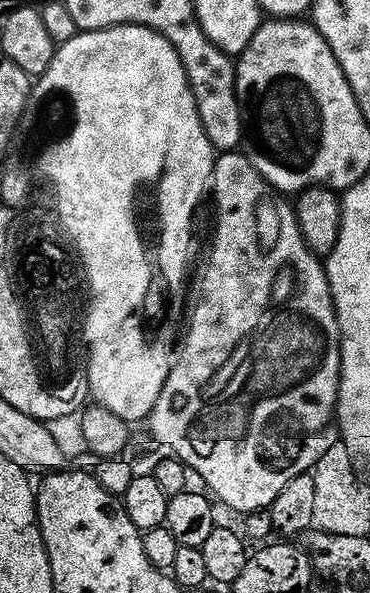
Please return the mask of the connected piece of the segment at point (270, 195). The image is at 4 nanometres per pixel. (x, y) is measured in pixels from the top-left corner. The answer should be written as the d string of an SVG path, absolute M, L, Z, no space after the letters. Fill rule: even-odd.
M226 151L215 160L214 175L212 178L212 197L213 193L214 201L218 204L218 230L214 233L214 250L210 253L210 266L206 269L206 282L202 285L202 298L199 299L198 306L195 307L194 314L190 317L190 330L188 330L187 333L185 330L184 341L186 337L186 346L184 346L183 349L181 346L180 356L173 362L170 377L166 380L164 391L160 395L160 399L154 408L152 414L152 422L154 421L152 432L154 436L158 438L159 446L165 447L165 445L170 445L169 452L177 457L191 474L198 473L199 479L207 485L205 488L209 490L215 498L218 496L228 508L235 509L239 515L245 515L247 513L261 513L269 510L271 503L280 495L280 491L284 491L284 487L288 487L288 483L292 483L292 479L296 479L298 474L307 468L306 460L308 460L310 456L312 456L311 458L315 456L314 436L316 436L329 421L331 424L338 407L338 388L341 387L342 383L342 328L338 322L338 308L334 305L334 293L330 288L327 266L323 264L323 262L322 265L318 262L321 261L319 254L315 253L314 250L310 248L309 242L306 241L306 236L302 233L302 228L298 225L297 212L292 208L291 202L289 205L289 203L266 182L265 175L242 154L242 151Z

